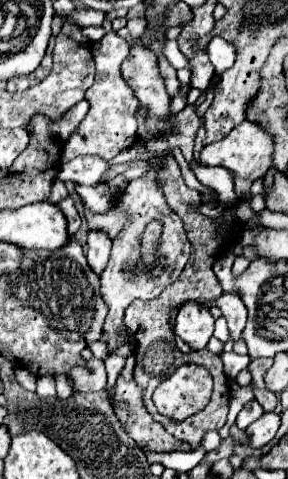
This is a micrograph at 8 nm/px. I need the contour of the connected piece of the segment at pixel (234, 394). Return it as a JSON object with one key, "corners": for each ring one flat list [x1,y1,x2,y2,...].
{"corners":[[251,385,240,387,237,390,231,390,229,398,229,412,227,415,227,421,224,427,218,432,223,440,230,435,229,430,232,425,235,424,238,413,242,410,242,407,251,400,254,400,254,394,252,392]]}

